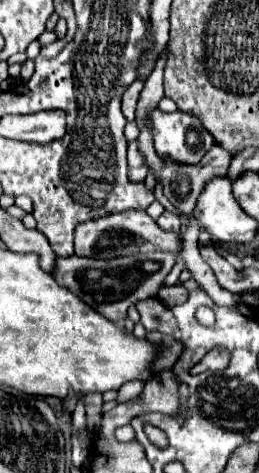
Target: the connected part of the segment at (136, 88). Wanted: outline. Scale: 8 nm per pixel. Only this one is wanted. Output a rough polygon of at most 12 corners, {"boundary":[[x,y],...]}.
{"boundary":[[134,81],[124,91],[122,115],[134,121],[142,81]]}

